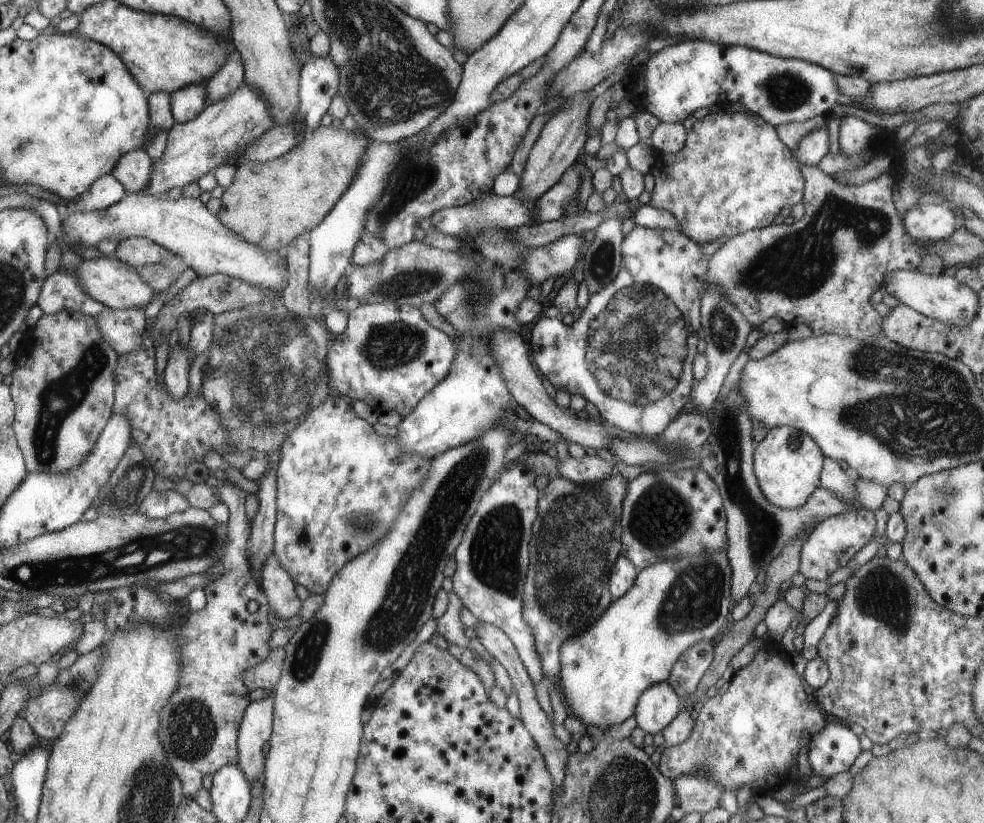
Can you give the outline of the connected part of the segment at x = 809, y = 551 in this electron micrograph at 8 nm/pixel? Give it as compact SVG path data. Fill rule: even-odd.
M851 509L827 517L809 532L800 546L798 572L805 579L824 581L829 574L845 562L873 538L875 518L869 509Z

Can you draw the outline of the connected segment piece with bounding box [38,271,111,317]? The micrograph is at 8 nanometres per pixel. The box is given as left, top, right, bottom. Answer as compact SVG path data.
M57 271L47 278L38 305L47 315L65 310L93 314L96 317L111 309L106 304L90 297L74 274L65 271Z

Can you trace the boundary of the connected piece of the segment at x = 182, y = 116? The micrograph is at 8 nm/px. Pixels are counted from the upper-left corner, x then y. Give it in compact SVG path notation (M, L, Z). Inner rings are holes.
M206 82L190 84L170 93L170 111L175 123L186 123L206 107Z

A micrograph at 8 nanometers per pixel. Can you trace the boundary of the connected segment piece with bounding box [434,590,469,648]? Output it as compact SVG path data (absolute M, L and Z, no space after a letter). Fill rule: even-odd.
M451 590L447 593L448 603L445 612L435 618L435 638L442 638L445 644L451 642L461 648L469 648L469 640L463 635L463 626L459 621L459 611L463 607L457 595Z

